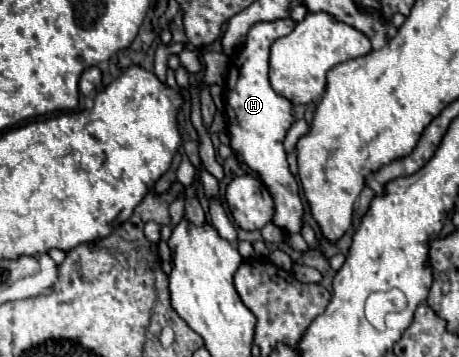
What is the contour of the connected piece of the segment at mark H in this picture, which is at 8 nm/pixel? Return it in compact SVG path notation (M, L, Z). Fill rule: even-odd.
M276 19L270 23L256 23L246 37L242 51L234 57L228 81L226 81L226 115L230 117L230 145L236 151L236 157L244 161L250 169L254 169L262 183L274 197L276 215L274 225L278 225L286 233L298 233L302 227L302 201L298 195L298 183L288 171L286 151L282 141L286 131L290 129L292 117L292 103L280 95L276 95L268 83L268 51L270 45L278 39L288 35L294 29L292 19Z

